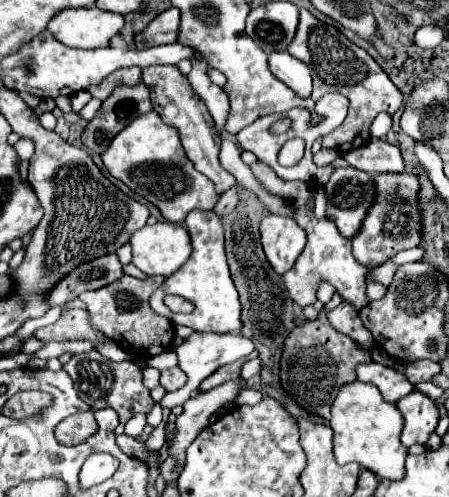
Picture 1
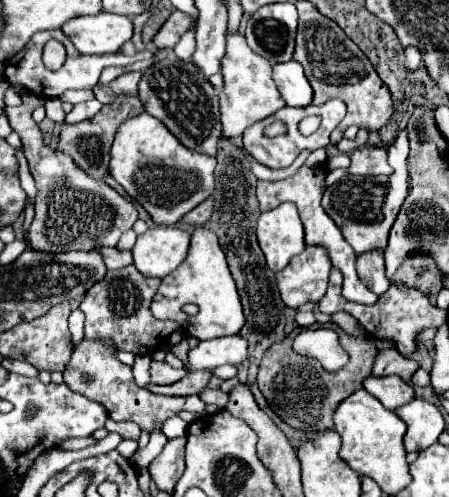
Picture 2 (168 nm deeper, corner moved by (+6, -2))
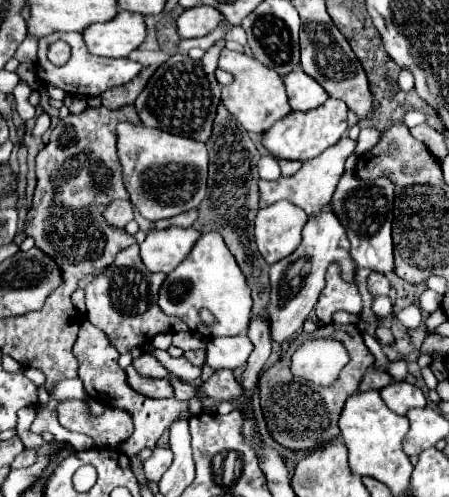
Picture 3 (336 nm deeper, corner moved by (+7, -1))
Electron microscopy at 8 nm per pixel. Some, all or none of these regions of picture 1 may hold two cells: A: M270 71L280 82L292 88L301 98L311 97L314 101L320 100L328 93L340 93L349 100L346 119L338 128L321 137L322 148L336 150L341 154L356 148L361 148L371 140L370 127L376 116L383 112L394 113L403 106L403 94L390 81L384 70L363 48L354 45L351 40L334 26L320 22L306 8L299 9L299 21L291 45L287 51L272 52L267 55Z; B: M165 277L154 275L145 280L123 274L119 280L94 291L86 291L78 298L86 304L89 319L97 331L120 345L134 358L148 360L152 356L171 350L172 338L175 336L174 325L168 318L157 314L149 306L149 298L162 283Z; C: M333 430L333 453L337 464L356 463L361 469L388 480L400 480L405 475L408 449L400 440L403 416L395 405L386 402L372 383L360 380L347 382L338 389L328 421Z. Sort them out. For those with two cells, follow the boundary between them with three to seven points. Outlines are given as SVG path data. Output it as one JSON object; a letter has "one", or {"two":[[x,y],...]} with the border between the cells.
{"A":{"two":[[286,51],[299,59],[310,70],[311,96]]},"B":"one","C":"one"}

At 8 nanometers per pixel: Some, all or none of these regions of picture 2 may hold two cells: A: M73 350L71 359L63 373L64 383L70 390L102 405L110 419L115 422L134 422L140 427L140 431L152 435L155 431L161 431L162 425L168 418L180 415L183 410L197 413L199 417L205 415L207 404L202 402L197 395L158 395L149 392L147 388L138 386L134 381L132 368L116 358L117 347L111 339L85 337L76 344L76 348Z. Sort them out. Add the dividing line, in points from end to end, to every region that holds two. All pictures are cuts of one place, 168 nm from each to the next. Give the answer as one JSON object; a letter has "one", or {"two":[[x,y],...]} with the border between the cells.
{"A":"one"}

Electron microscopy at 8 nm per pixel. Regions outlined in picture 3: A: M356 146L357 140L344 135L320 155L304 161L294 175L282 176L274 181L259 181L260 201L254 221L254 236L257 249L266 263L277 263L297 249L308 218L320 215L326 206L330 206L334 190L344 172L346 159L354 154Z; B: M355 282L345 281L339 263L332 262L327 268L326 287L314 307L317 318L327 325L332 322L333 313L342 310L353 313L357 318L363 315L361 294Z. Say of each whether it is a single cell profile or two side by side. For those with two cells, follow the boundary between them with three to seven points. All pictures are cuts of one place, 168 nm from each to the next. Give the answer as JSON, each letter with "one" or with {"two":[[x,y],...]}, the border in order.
{"A":{"two":[[259,208],[279,199],[285,199],[293,202],[308,217]]},"B":"one"}

